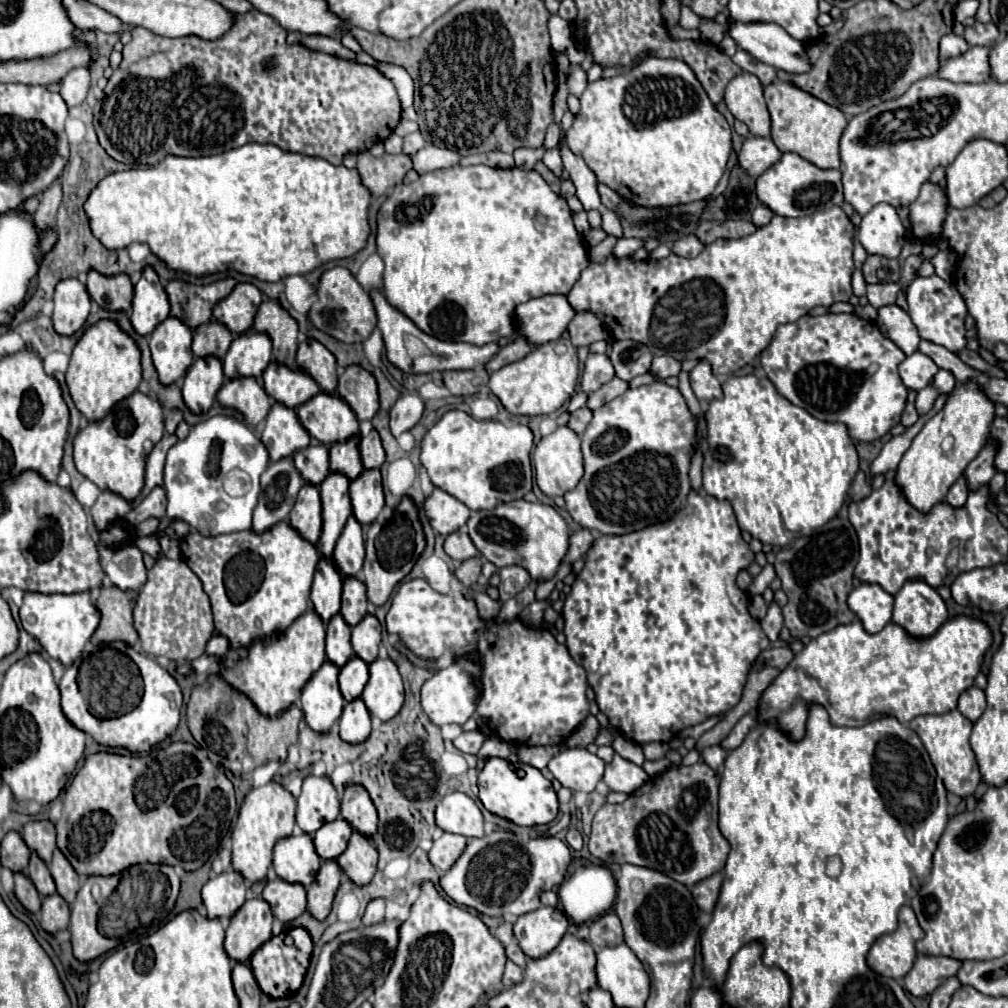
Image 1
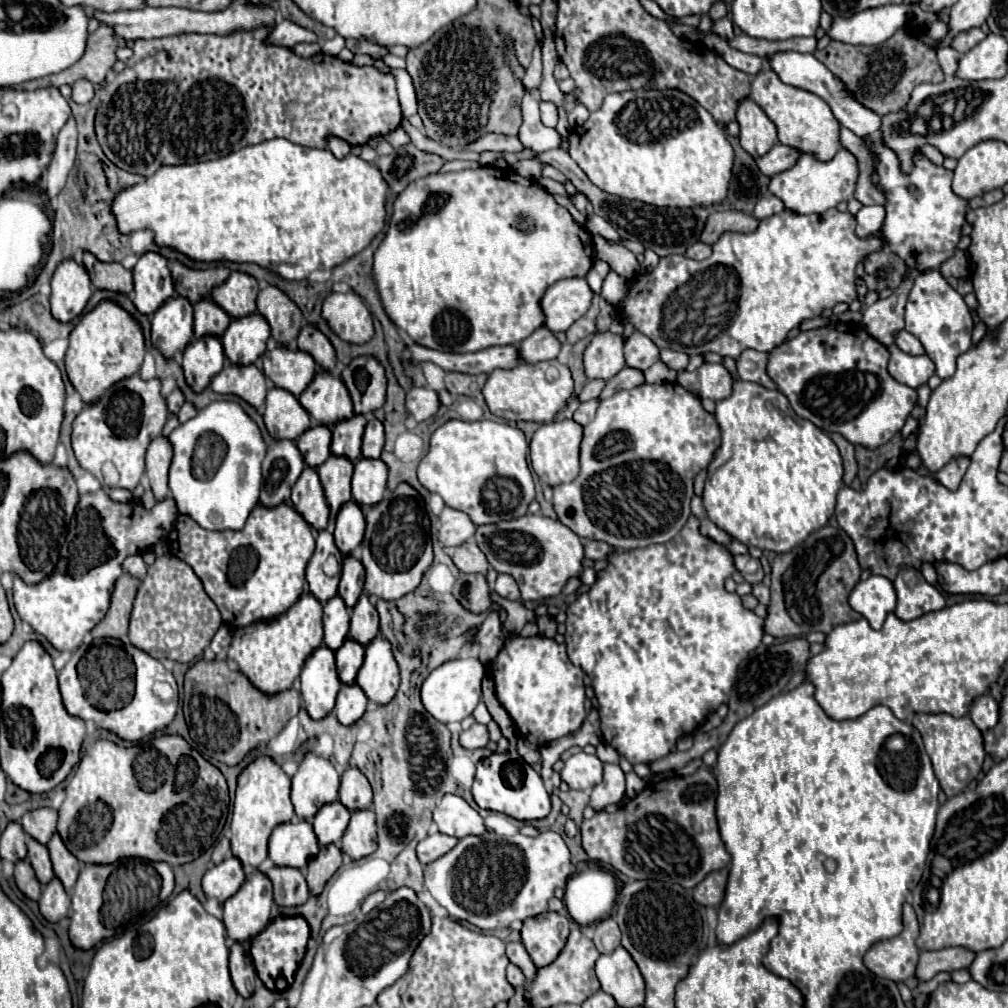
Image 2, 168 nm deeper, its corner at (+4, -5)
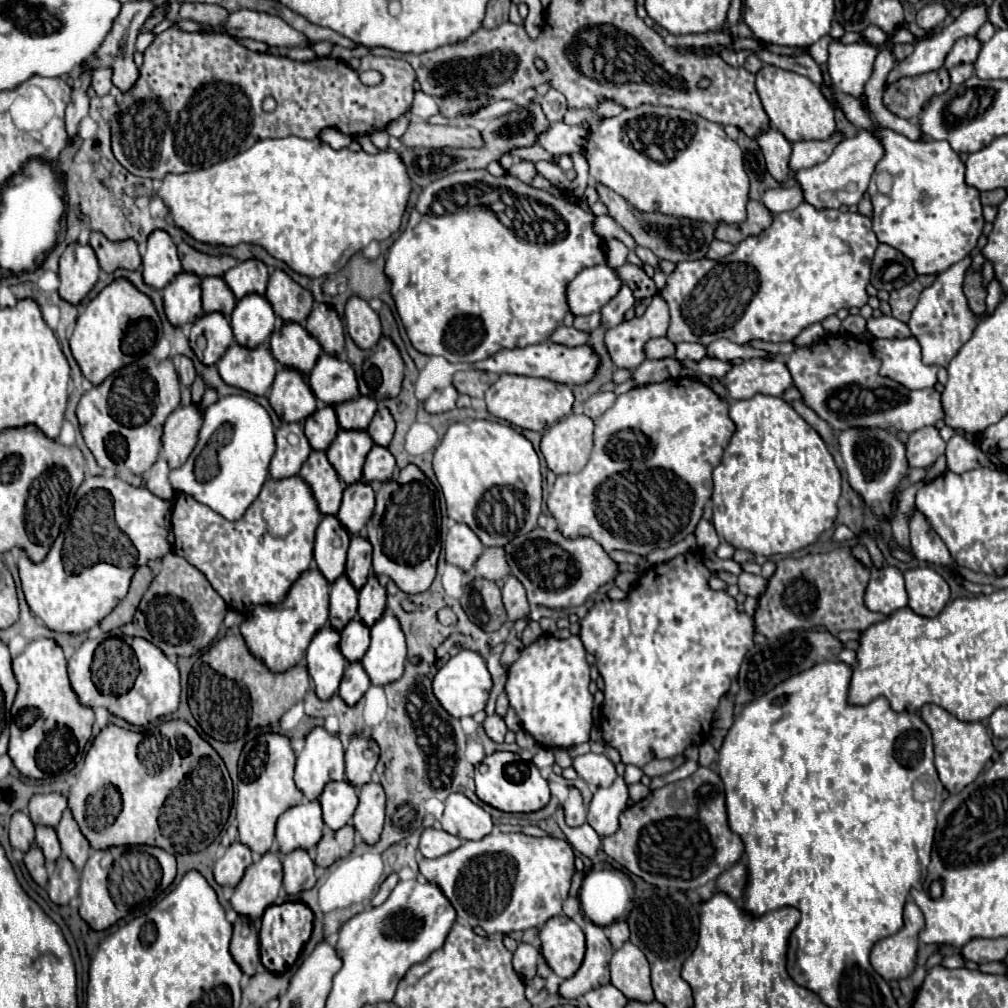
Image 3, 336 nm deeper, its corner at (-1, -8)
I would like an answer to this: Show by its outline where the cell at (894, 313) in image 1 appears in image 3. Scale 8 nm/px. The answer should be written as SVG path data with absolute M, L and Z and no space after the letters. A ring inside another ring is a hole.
M819 85L825 99L831 103L831 107L841 107L849 123L853 123L857 129L879 129L879 141L883 141L885 155L877 163L875 173L871 177L867 193L871 195L873 203L873 231L881 243L891 245L893 249L899 249L907 259L913 261L913 269L917 275L939 275L947 271L951 265L961 261L969 255L969 251L977 245L977 239L983 231L983 207L979 201L979 191L965 185L965 165L959 159L959 155L949 147L947 141L909 141L905 135L891 131L889 127L883 127L877 123L867 109L865 101L861 97L835 91L829 85Z

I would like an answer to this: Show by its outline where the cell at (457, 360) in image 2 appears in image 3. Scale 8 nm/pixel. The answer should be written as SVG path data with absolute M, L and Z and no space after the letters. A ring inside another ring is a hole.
M543 341L537 345L529 347L519 347L519 349L501 349L499 353L473 363L475 369L479 371L493 371L493 373L515 373L515 375L531 375L531 377L545 377L557 383L567 383L567 385L579 385L589 381L595 375L595 369L599 367L599 357L589 345L581 347L563 347L551 341Z

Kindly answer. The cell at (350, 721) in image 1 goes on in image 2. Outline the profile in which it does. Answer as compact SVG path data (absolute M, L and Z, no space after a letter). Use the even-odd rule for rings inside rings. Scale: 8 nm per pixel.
M356 682L342 684L338 690L338 696L336 696L334 714L342 724L350 726L362 718L362 714L366 712L366 704L368 704L368 698Z

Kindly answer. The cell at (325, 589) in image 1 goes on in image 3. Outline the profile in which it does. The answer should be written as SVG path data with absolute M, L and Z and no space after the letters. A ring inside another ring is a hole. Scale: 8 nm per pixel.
M325 515L317 527L315 563L323 577L333 583L345 573L349 535L333 515Z

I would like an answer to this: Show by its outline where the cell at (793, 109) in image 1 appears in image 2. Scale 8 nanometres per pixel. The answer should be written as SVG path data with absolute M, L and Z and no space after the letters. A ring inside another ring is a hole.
M770 68L760 70L756 78L752 80L752 92L750 98L766 112L766 116L776 124L778 128L778 142L786 146L794 146L802 152L814 154L818 160L830 160L842 146L838 140L840 122L834 118L830 106L822 102L816 94L810 94L808 90L784 84L778 74Z

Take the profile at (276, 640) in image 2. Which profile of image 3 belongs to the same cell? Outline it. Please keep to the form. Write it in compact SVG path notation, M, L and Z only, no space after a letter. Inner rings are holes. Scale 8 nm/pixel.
M313 569L305 571L289 589L287 597L279 605L259 605L245 613L245 621L239 631L253 657L263 661L273 673L283 673L303 661L303 653L311 643L311 637L327 625L329 619L329 583Z

